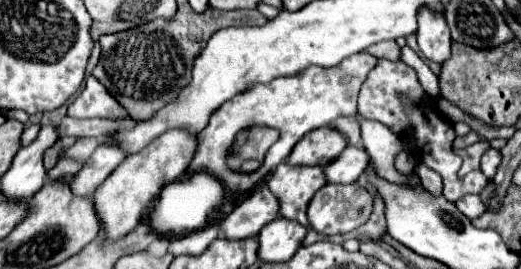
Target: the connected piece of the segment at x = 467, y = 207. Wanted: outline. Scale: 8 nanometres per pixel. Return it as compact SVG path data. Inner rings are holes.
M464 195L460 201L456 201L456 207L468 217L468 219L476 219L486 211L486 205L482 203L480 195Z

